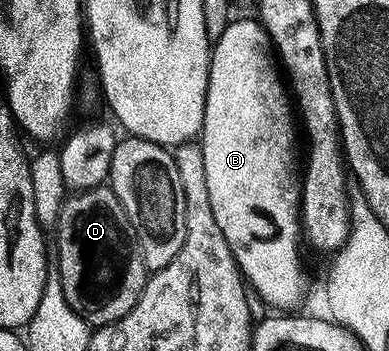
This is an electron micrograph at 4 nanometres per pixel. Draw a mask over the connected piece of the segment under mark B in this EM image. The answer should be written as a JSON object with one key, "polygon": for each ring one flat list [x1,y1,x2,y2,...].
{"polygon":[[256,17,239,18,230,21,223,36,212,43,209,55,209,91,205,93,205,115,199,135,207,171,207,196,211,196,211,212,215,212,219,229,227,236,237,267,252,293,257,293,267,305,274,306,277,309,274,311,293,312,305,298,305,270,301,267,303,174,299,169,299,158,297,162,299,126,268,31]]}

